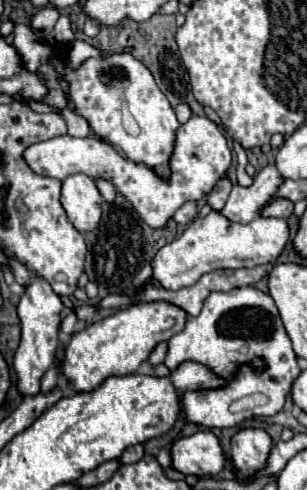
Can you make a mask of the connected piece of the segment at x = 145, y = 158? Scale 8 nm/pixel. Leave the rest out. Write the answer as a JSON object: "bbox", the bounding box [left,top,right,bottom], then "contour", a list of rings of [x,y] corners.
{"bbox":[66,54,180,178],"contour":[[[132,54],[88,58],[78,70],[66,66],[66,80],[70,82],[76,114],[84,116],[102,140],[118,146],[128,160],[150,166],[160,178],[170,178],[170,158],[180,124],[166,96],[160,92],[150,70],[142,62]]]}

